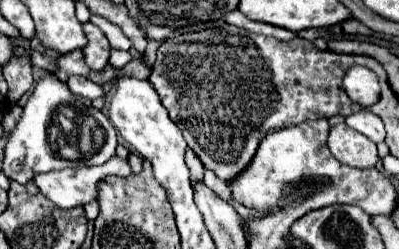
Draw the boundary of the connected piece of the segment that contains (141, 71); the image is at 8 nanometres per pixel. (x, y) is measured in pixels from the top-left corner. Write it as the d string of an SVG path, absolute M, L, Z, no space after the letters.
M139 57L139 59L133 59L127 67L125 67L125 75L131 75L135 79L149 79L151 75L151 67L145 65L145 59Z

